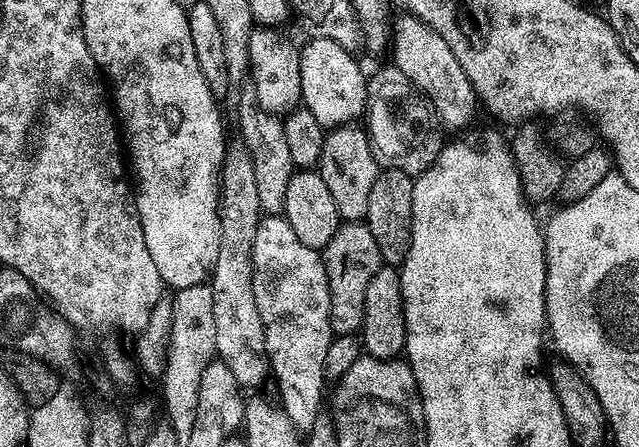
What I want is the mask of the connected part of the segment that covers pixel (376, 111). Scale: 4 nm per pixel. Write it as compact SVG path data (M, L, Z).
M387 65L371 74L366 81L366 109L364 130L370 137L370 144L379 168L400 169L400 173L419 176L440 157L444 146L444 128L433 105L418 86L400 69Z

